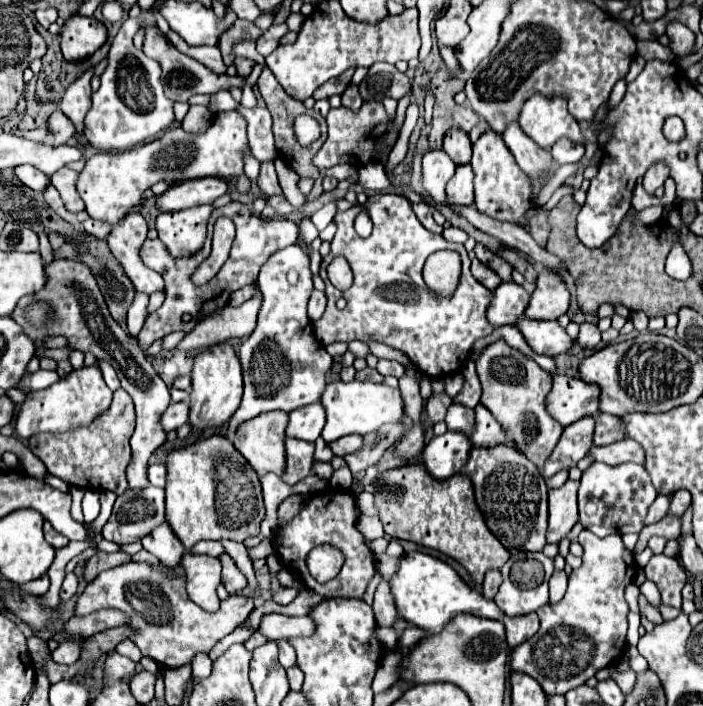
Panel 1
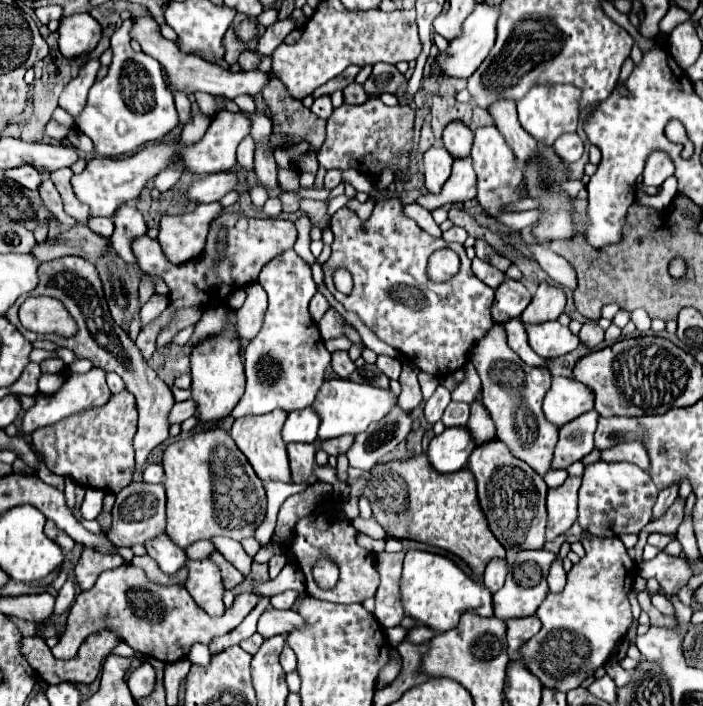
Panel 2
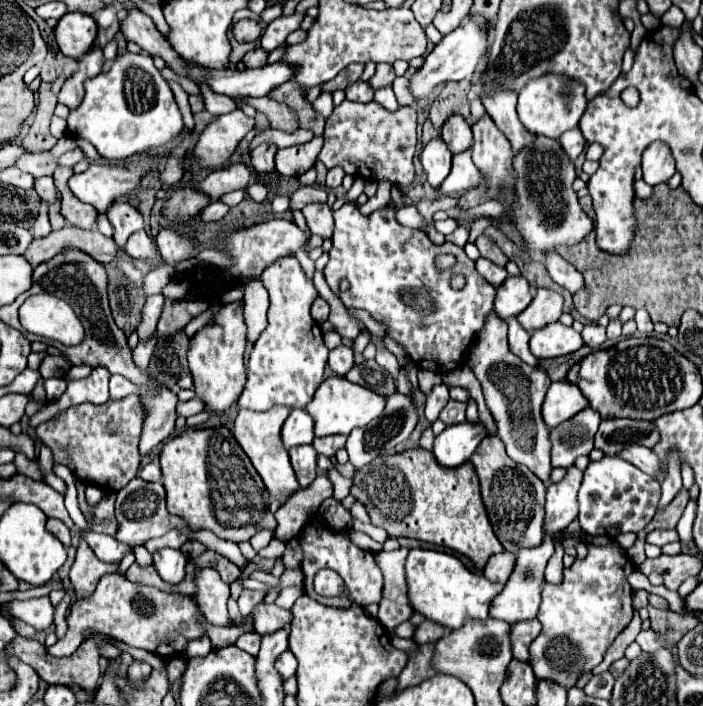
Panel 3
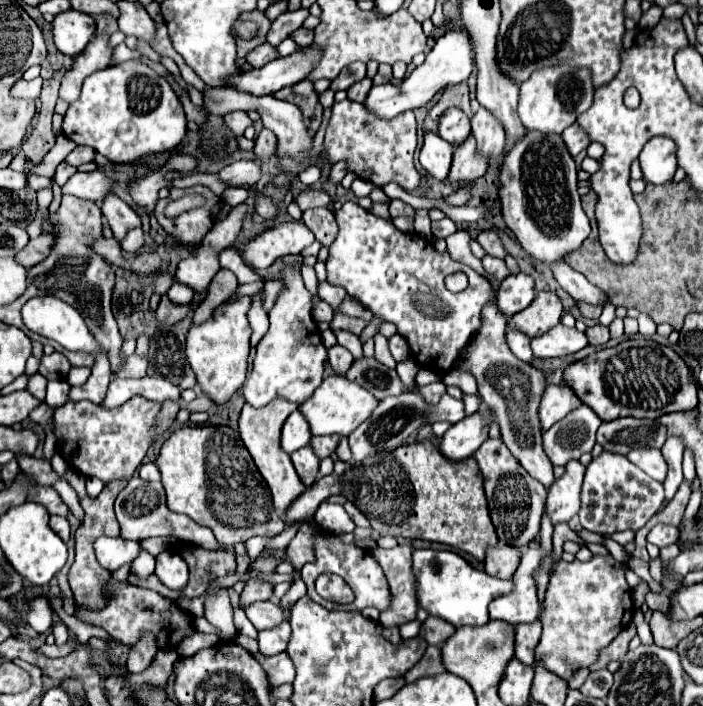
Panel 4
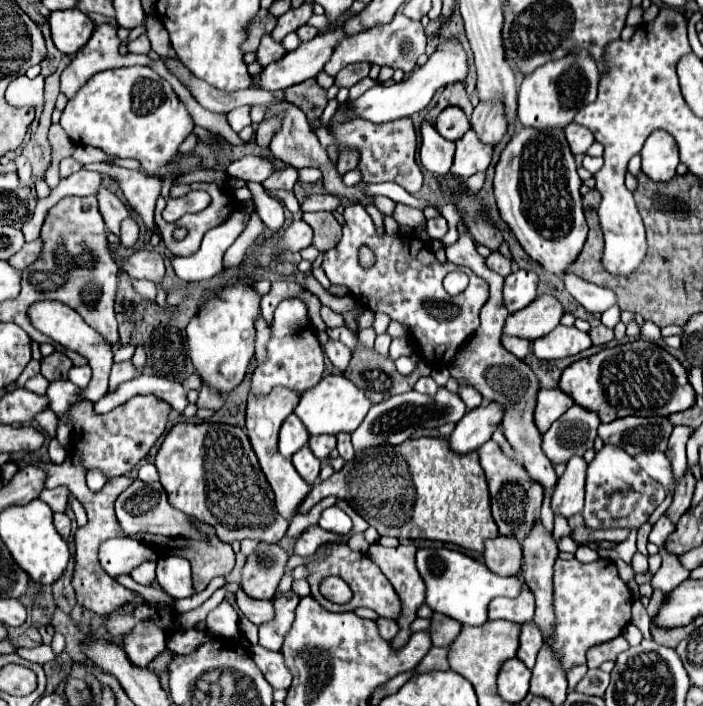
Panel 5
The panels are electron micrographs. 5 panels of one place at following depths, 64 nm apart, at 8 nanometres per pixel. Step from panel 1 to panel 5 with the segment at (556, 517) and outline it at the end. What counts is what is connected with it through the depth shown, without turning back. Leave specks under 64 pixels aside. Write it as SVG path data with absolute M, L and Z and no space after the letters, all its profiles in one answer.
M572 456L566 464L566 472L558 478L558 484L552 494L552 512L564 518L570 518L584 508L584 476L586 462L580 456Z

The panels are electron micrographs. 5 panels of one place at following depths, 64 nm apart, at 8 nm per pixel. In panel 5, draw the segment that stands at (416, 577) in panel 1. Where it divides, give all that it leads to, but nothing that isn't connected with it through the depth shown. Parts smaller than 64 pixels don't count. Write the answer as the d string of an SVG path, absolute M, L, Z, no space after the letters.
M424 548L416 552L416 566L426 584L426 604L432 612L440 612L444 616L454 618L460 624L482 626L488 620L488 604L498 596L514 598L520 592L520 578L510 576L502 578L492 574L486 564L448 548Z

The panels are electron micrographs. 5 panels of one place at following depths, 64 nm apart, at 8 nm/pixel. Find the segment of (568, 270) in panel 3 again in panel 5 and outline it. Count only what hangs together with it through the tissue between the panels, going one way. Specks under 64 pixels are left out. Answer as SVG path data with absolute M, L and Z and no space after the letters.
M564 272L560 276L564 288L588 310L588 312L604 312L612 304L616 304L616 294L608 288L596 286L592 282L584 282L580 276L572 272Z

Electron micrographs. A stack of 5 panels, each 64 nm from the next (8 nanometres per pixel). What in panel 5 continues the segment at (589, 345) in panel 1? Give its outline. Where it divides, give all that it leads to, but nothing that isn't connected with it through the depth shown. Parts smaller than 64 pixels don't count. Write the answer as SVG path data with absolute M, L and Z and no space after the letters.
M602 324L596 326L596 328L592 328L588 334L592 338L592 344L596 344L596 346L602 346L602 344L608 344L610 340L614 340L614 332L610 328L602 326Z

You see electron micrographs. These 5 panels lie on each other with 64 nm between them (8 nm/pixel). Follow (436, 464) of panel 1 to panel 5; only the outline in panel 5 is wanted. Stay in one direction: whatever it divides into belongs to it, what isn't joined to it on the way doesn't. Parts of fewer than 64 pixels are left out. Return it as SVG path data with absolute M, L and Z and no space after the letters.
M494 402L466 412L448 438L450 450L456 454L470 454L478 450L486 440L490 440L496 426L500 426L500 420L502 406Z

